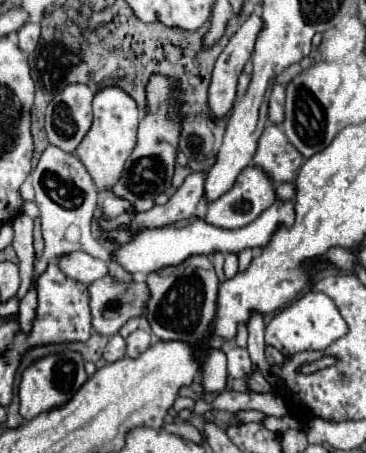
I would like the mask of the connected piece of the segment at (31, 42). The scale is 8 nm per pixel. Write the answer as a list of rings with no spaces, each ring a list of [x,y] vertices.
[[[28,22],[18,30],[18,40],[20,40],[20,50],[22,52],[32,52],[38,44],[40,38],[40,24]]]

